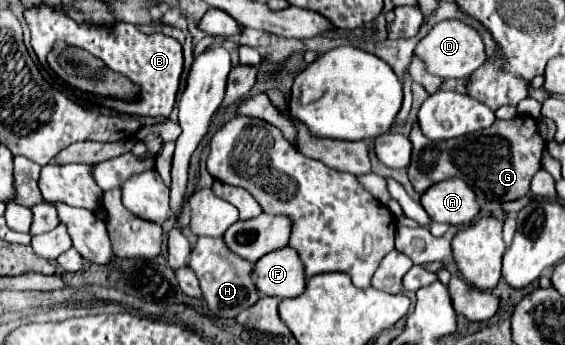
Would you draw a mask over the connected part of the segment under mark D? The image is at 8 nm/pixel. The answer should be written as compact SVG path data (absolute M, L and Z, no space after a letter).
M442 20L418 42L416 54L426 62L426 68L430 74L436 74L440 78L464 78L470 76L474 70L478 70L486 62L486 50L482 36L476 28L464 24L462 20Z

